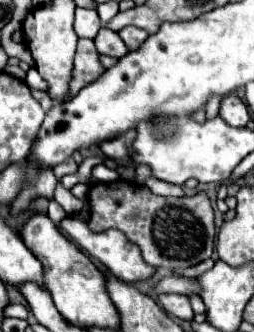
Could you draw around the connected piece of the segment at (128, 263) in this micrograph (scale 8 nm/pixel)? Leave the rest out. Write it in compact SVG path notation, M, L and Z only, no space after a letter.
M67 215L61 223L59 223L61 231L75 243L79 245L87 255L99 259L115 277L123 279L123 281L141 281L141 279L149 279L155 271L155 267L147 265L139 253L139 247L131 241L127 241L127 235L125 233L119 233L117 229L109 229L109 231L103 231L103 233L95 233L89 229L89 225L77 217L71 217Z

